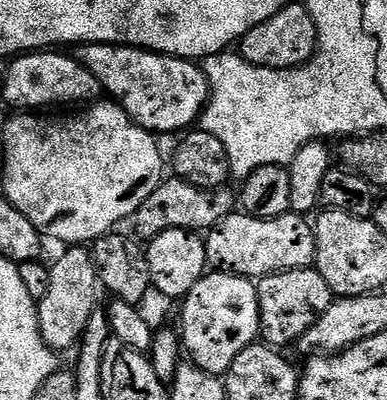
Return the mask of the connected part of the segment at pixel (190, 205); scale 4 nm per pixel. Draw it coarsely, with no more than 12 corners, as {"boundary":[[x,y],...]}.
{"boundary":[[162,184],[117,232],[149,243],[209,231],[236,209],[229,188]]}

